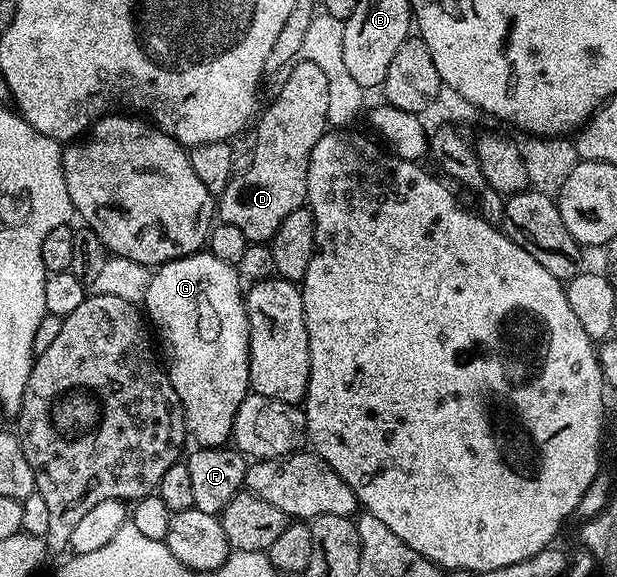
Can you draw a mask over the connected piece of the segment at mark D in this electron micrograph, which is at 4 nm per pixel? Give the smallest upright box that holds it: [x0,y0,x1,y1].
[216,60,328,243]

